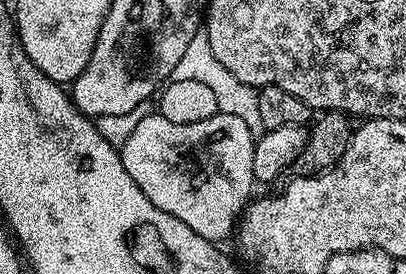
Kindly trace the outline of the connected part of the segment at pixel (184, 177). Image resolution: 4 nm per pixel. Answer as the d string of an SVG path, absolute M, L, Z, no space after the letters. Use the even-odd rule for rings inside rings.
M217 111L203 122L190 124L167 122L167 118L154 114L139 122L139 126L131 131L130 137L120 146L119 151L123 166L127 166L127 174L135 178L135 186L139 186L139 190L143 190L143 194L147 194L147 198L151 198L151 202L159 206L159 210L175 214L181 225L191 226L195 234L214 242L222 242L221 240L228 236L230 239L234 235L241 214L254 195L254 143L255 137L251 130L247 130L247 122L243 122L243 118L235 118L235 114Z

